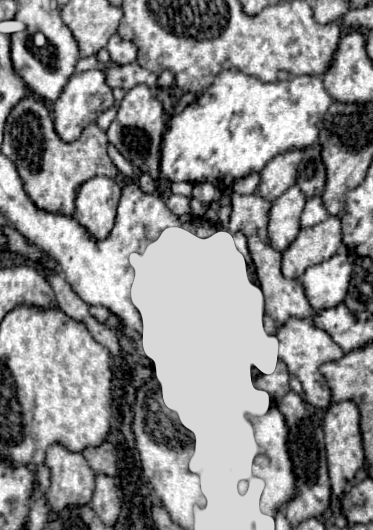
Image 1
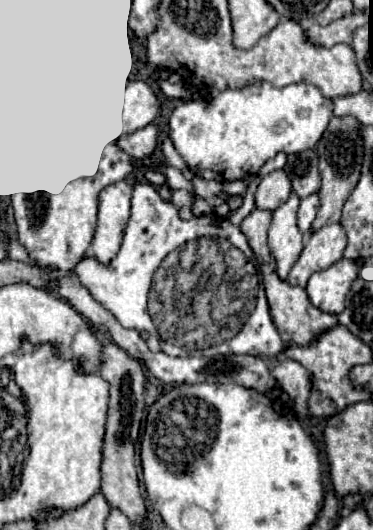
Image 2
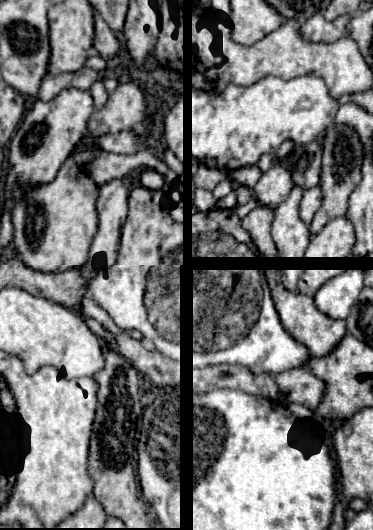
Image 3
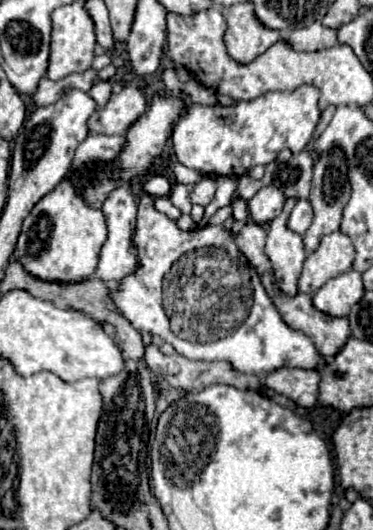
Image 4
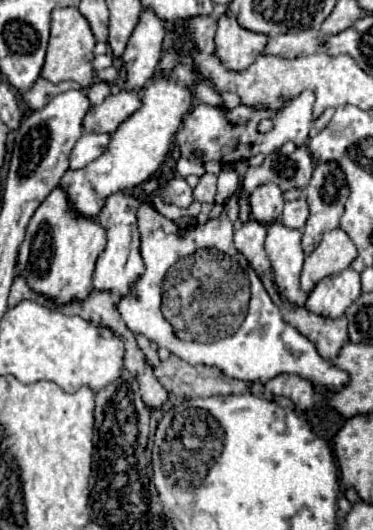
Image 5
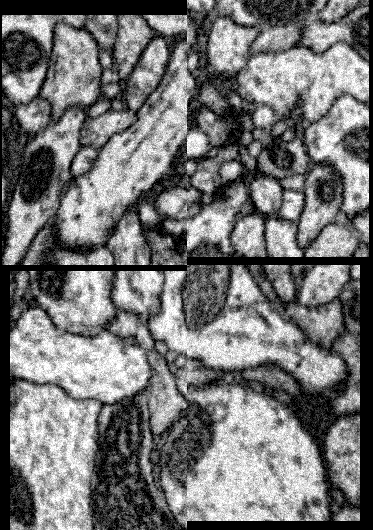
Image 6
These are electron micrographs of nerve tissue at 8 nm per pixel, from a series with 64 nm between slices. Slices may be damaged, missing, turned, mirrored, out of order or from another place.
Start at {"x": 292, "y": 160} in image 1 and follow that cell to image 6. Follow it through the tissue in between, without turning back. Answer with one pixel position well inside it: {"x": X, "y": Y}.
{"x": 266, "y": 193}

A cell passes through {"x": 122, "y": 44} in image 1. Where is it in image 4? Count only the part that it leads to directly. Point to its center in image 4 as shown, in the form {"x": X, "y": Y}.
{"x": 97, "y": 9}

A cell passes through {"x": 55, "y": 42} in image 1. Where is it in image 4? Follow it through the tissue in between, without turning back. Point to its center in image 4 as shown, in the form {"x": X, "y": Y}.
{"x": 18, "y": 34}

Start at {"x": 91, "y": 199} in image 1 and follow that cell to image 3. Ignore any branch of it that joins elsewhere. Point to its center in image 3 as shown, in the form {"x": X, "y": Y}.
{"x": 112, "y": 203}

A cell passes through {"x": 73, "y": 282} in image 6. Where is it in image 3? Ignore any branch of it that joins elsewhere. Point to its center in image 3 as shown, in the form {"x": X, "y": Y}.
{"x": 55, "y": 225}

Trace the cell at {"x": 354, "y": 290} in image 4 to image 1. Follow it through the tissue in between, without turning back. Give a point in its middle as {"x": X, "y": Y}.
{"x": 326, "y": 284}

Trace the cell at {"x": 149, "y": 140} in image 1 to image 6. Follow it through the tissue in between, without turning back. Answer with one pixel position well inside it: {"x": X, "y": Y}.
{"x": 98, "y": 132}

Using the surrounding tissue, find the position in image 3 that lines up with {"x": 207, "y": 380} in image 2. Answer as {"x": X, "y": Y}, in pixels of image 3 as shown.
{"x": 213, "y": 385}

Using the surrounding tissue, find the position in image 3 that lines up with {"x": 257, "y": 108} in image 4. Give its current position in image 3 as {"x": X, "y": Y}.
{"x": 260, "y": 96}

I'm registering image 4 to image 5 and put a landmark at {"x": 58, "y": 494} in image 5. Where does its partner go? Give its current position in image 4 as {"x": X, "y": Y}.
{"x": 55, "y": 492}

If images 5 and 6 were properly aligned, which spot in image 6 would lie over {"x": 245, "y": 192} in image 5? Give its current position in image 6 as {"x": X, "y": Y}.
{"x": 246, "y": 181}

